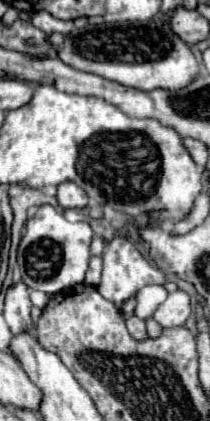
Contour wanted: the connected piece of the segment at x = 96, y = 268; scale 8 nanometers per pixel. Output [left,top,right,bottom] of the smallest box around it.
[85,257,101,285]

